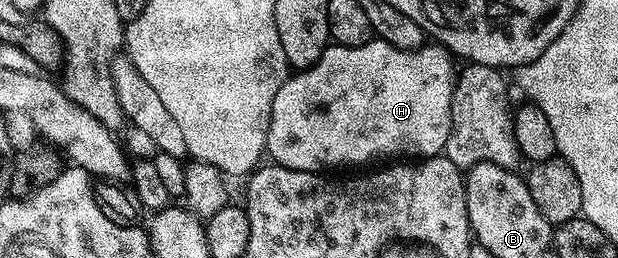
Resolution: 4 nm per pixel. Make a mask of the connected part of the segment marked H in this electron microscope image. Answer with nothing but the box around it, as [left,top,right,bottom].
[266,38,456,173]

